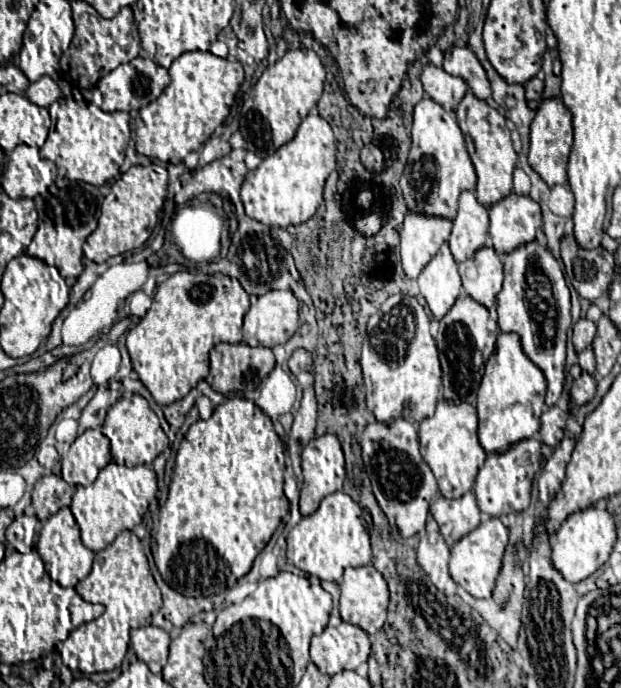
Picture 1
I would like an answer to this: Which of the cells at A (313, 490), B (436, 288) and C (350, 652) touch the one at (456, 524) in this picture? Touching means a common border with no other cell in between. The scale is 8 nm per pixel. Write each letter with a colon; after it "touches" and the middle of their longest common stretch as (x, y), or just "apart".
A: apart
B: apart
C: apart

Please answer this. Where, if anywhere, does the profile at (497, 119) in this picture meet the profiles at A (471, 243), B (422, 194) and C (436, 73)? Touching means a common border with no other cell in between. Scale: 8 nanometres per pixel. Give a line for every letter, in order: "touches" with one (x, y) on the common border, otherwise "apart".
A: touches (479, 201)
B: touches (466, 148)
C: touches (461, 99)

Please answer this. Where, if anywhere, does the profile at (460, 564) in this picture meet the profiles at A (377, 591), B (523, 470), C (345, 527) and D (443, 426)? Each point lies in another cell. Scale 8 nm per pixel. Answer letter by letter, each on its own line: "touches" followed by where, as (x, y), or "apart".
A: apart
B: touches (491, 516)
C: apart
D: apart

